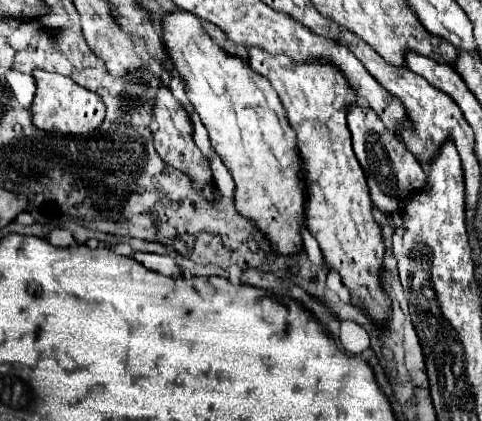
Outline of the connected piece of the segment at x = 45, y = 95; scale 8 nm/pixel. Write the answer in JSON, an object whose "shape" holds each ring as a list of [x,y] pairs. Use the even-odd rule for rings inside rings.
{"shape":[[[41,69],[33,71],[33,79],[37,91],[31,103],[31,113],[33,113],[33,125],[37,129],[61,131],[61,133],[87,133],[87,131],[95,131],[103,123],[105,105],[97,93],[79,87],[75,81],[71,81],[65,75],[47,73]]]}

